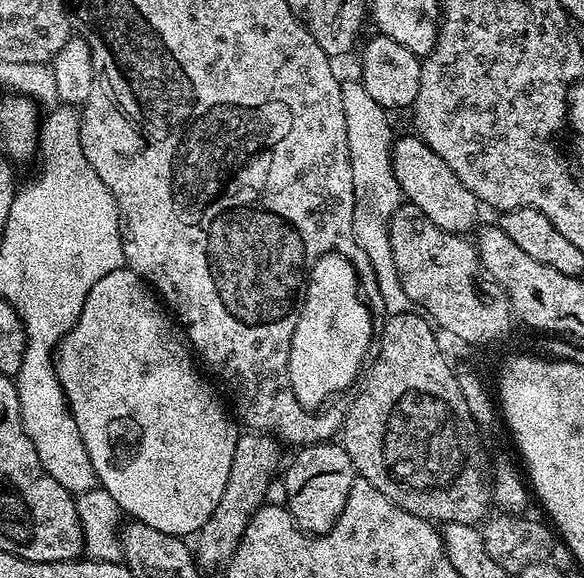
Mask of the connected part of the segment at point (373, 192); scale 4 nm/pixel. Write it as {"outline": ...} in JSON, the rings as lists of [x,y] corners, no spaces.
{"outline":[[[355,78],[341,82],[342,109],[346,113],[346,145],[350,145],[350,165],[354,177],[354,233],[358,245],[366,249],[366,257],[370,257],[370,265],[374,265],[374,277],[378,277],[378,289],[382,292],[384,309],[388,315],[397,315],[413,306],[410,297],[406,297],[406,289],[394,265],[394,253],[390,253],[390,237],[388,236],[388,220],[396,212],[402,202],[400,186],[394,177],[392,168],[392,144],[394,134],[388,124],[389,112]]]}

